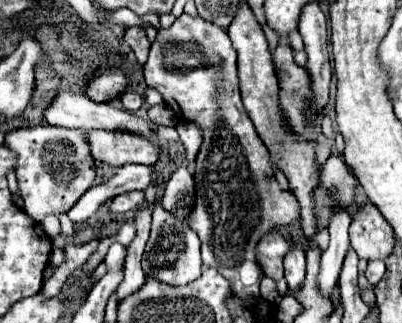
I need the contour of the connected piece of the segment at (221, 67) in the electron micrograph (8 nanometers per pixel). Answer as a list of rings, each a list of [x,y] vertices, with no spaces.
[[[180,16],[174,20],[170,28],[158,30],[158,36],[152,42],[150,56],[144,64],[144,78],[148,88],[158,90],[164,96],[164,102],[176,115],[177,108],[180,108],[178,116],[182,116],[188,122],[196,122],[204,130],[204,144],[194,162],[196,202],[186,222],[202,242],[204,264],[216,268],[222,276],[226,276],[230,280],[232,292],[246,304],[254,306],[260,298],[258,284],[244,286],[240,278],[240,268],[244,262],[256,260],[254,248],[268,230],[272,230],[274,226],[292,224],[300,218],[300,212],[296,198],[288,190],[282,190],[278,186],[268,148],[260,140],[252,120],[242,108],[236,74],[236,52],[232,48],[232,42],[222,28],[202,20],[200,16]]]

